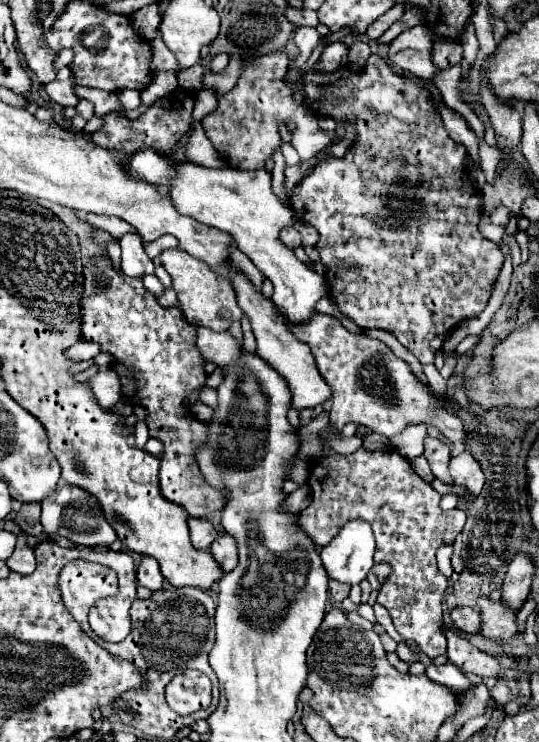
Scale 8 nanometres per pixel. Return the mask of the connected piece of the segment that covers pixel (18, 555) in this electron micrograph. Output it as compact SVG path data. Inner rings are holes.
M20 535L18 539L18 547L16 547L16 553L8 559L8 565L12 571L18 571L18 573L32 573L34 567L36 567L36 561L34 561L34 551L26 545L26 537Z

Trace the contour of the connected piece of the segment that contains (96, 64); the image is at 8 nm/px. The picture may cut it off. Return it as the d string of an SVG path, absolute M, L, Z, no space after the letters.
M70 1L56 17L54 25L44 31L42 45L54 53L72 49L72 73L78 85L102 91L146 89L152 81L150 73L150 43L136 33L130 19L116 13L106 13L86 1Z

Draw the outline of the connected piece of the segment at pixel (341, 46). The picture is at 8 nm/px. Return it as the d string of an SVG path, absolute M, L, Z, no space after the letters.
M336 41L336 43L328 45L324 49L324 53L320 55L320 61L318 61L320 63L320 69L334 71L336 67L344 65L346 59L348 59L348 51L350 51L350 47L346 43L342 43L342 41Z

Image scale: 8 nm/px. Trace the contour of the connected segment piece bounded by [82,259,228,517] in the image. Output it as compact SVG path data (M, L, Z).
M104 259L100 263L92 261L84 269L84 297L82 297L82 337L86 341L100 343L102 351L108 351L116 359L116 371L122 379L122 393L130 401L144 405L148 409L148 429L150 437L158 437L164 441L166 451L160 459L160 489L166 499L172 503L182 505L190 517L210 517L214 511L220 511L226 505L228 491L216 489L206 483L198 461L196 451L198 447L206 445L208 439L208 423L198 421L186 407L184 397L198 391L202 385L206 385L206 371L204 371L204 359L194 347L196 339L196 327L186 323L182 319L182 313L178 307L164 309L158 305L156 297L144 289L142 279L130 279L124 275L118 275L110 263L110 259Z

